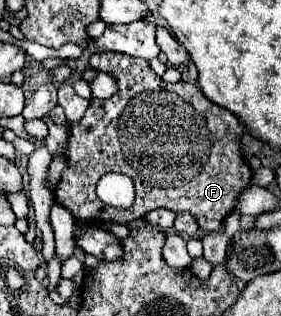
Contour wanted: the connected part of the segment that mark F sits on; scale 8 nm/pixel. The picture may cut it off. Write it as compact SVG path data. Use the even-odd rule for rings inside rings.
M94 53L90 57L90 67L112 75L118 81L116 97L105 100L95 99L92 109L70 127L70 147L66 151L68 167L64 169L60 183L54 189L56 203L66 207L80 225L102 225L102 223L120 223L128 225L136 219L142 219L154 209L170 209L174 213L192 213L198 219L202 231L218 231L228 213L234 211L238 195L250 185L252 169L240 153L240 139L246 131L244 123L230 113L228 109L212 103L206 95L192 83L178 81L166 85L156 73L152 73L148 61L126 57L124 53ZM116 171L126 173L134 179L136 201L130 209L114 209L104 205L96 197L96 183L102 175Z

